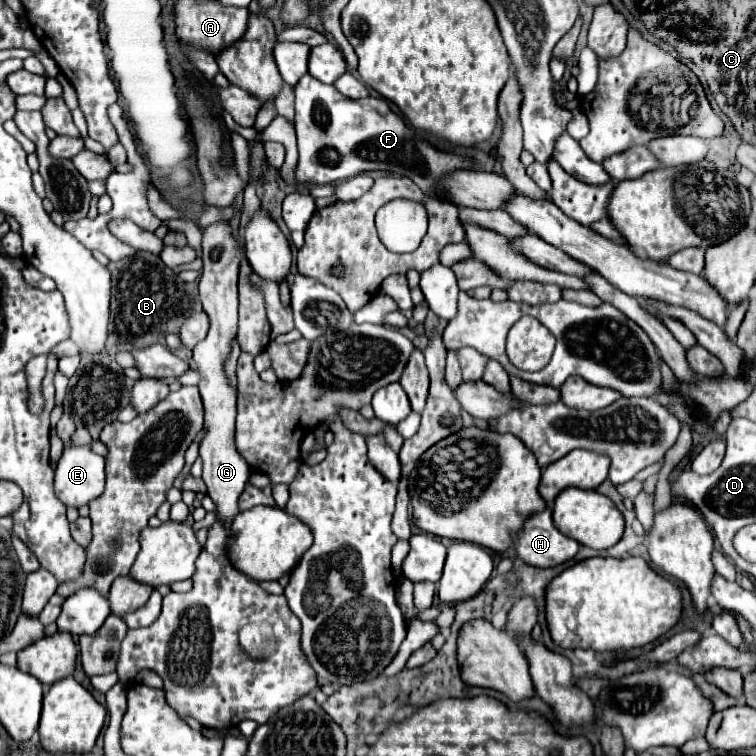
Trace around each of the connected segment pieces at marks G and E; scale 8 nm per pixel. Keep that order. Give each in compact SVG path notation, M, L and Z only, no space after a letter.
M217 221L211 223L209 227L203 229L203 275L199 281L199 297L203 303L205 313L211 319L211 327L207 337L195 345L193 349L193 361L195 361L195 369L201 373L203 381L199 383L199 393L205 405L205 427L207 427L207 435L201 439L199 443L199 455L203 459L203 481L207 485L207 493L209 497L217 503L217 517L229 527L233 517L239 513L237 501L239 495L243 493L247 479L249 479L249 465L247 461L237 453L235 447L235 415L237 415L237 393L235 389L229 385L225 373L223 373L223 361L229 353L229 343L237 333L237 281L239 281L239 263L243 259L243 245L239 245L239 241L231 235L231 225L229 221Z
M67 445L63 451L63 457L57 463L55 469L55 495L65 507L83 507L89 505L93 499L97 499L103 493L105 487L105 459L91 451L89 445Z

